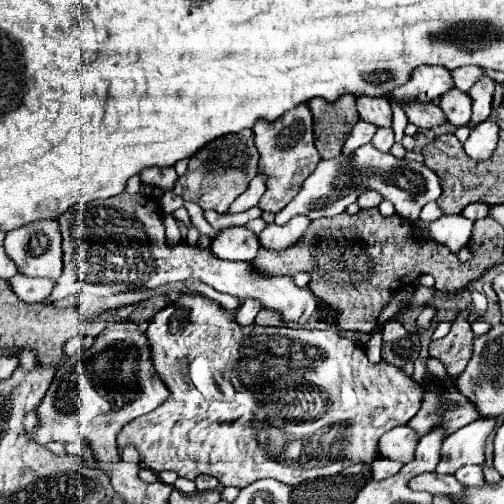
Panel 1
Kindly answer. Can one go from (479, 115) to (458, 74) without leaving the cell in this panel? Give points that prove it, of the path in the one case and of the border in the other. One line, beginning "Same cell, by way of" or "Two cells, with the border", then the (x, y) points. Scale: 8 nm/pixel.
Two cells, with the border (468, 93), (469, 89), (471, 89), (471, 87), (473, 87), (473, 85), (479, 80), (479, 77), (483, 76)

